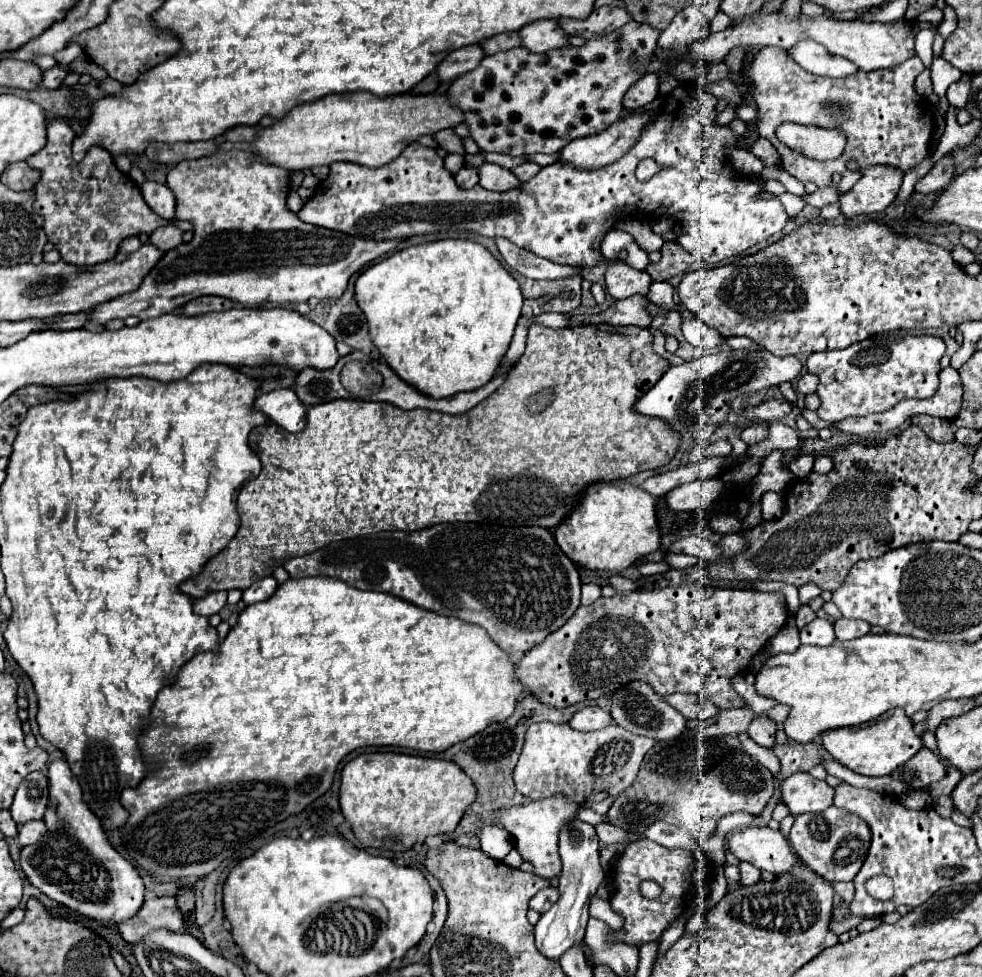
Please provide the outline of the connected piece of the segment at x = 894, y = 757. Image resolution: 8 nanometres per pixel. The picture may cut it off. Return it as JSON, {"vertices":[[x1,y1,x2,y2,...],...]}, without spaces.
{"vertices":[[891,709,883,717,877,717,875,721,861,723,855,727,857,727,857,739,859,739,859,753,847,751,847,739,841,739,845,743,839,743,839,745,843,745,845,749,843,751,833,749,833,753,829,751,829,755,859,775,869,775,869,777,889,775,893,769,903,765,907,759,911,759,923,747,921,737,915,735,915,731,913,731,913,721,905,715,903,709]]}

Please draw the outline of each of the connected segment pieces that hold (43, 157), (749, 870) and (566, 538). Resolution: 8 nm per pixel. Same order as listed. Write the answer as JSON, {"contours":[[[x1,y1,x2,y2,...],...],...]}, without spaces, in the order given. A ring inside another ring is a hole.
{"contours":[[[51,121,47,125,47,143,45,147,29,157,29,165,41,171,41,181,35,185,35,203,37,203,37,211,43,215,45,219,45,233,49,237,49,241,55,245,55,249,61,253,61,259,65,263,73,263,73,265,95,265,101,263,105,259,115,257,119,243,125,237,133,237,133,235,141,235,147,233,151,235,157,227,167,225,169,221,165,221,163,217,159,217,157,213,153,213,149,209,149,205,145,203,145,199,141,197,141,191,137,187,137,183,131,183,127,175,123,175,113,161,113,155,101,147,91,147,83,161,73,161,73,153,71,153,71,145,75,141,75,131,67,121],[69,179,97,179,99,183,103,181,111,181,107,185,111,185,107,189,107,185,103,185,103,191,89,191,91,195,87,197,87,193,77,191,71,187],[83,195,87,197,87,201,97,203,97,221,95,223,83,223,79,219,79,211,83,211,81,203,83,203]],[[741,861,741,863,739,863,739,871,741,871,741,883,743,883,743,885,753,885,753,883,757,883,757,881,761,879,759,869,757,869,755,865,751,865,751,863]],[[603,481,589,485,583,501,571,517,557,527,555,539,563,553,567,553,575,563,593,571,603,569,619,573,661,547,655,497,629,481]]]}

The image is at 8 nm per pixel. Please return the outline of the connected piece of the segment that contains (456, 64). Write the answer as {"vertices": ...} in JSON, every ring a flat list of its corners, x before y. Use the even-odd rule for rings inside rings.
{"vertices":[[467,45,467,47,461,47,457,51,451,51,437,65,439,81,447,83,447,81,453,81,453,79,457,79,459,75,463,75,467,71,473,71,483,57,485,57,485,53,479,45]]}

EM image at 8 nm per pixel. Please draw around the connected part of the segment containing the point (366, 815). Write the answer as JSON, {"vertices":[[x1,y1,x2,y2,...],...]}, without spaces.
{"vertices":[[375,751,357,755,341,771,339,805,363,847,407,851,429,835,451,833,473,797,473,781,443,759]]}

